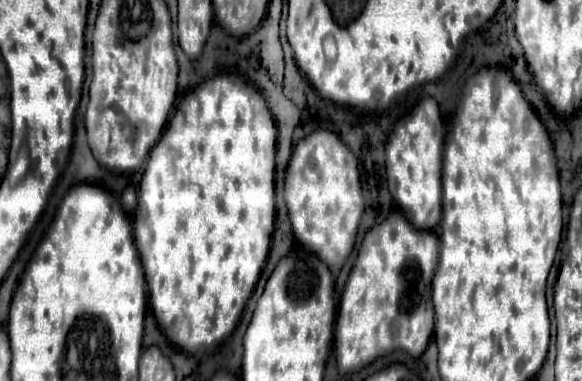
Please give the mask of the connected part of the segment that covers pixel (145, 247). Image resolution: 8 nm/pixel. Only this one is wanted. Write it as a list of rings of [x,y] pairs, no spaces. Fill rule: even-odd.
[[[229,74],[229,76],[207,78],[205,82],[201,82],[193,90],[189,90],[187,96],[183,96],[177,112],[173,114],[167,130],[163,132],[159,142],[149,152],[147,168],[141,176],[141,184],[137,190],[137,210],[135,210],[133,234],[135,234],[135,244],[139,250],[141,262],[143,262],[145,278],[149,284],[149,302],[151,302],[153,314],[155,314],[161,330],[167,334],[167,338],[171,342],[179,344],[189,354],[203,356],[203,354],[207,354],[207,350],[215,348],[225,338],[229,338],[229,334],[233,332],[233,328],[239,322],[239,316],[247,304],[247,298],[249,298],[253,286],[259,280],[261,268],[263,268],[267,252],[269,252],[273,220],[275,220],[275,140],[277,140],[277,128],[275,128],[275,122],[273,122],[273,116],[269,112],[265,98],[245,78],[241,78],[237,74]]]

